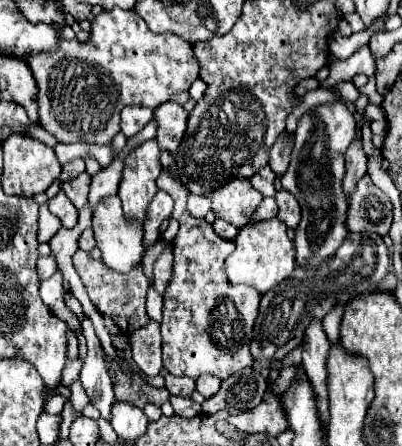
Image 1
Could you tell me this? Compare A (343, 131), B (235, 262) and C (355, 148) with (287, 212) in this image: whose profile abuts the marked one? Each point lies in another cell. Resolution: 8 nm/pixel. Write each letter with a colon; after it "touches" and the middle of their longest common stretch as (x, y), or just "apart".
A: touches (297, 203)
B: touches (282, 221)
C: apart

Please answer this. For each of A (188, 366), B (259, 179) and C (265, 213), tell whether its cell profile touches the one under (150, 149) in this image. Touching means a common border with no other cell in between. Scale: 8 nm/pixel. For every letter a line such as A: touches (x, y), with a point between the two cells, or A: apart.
A: touches (157, 178)
B: apart
C: apart

